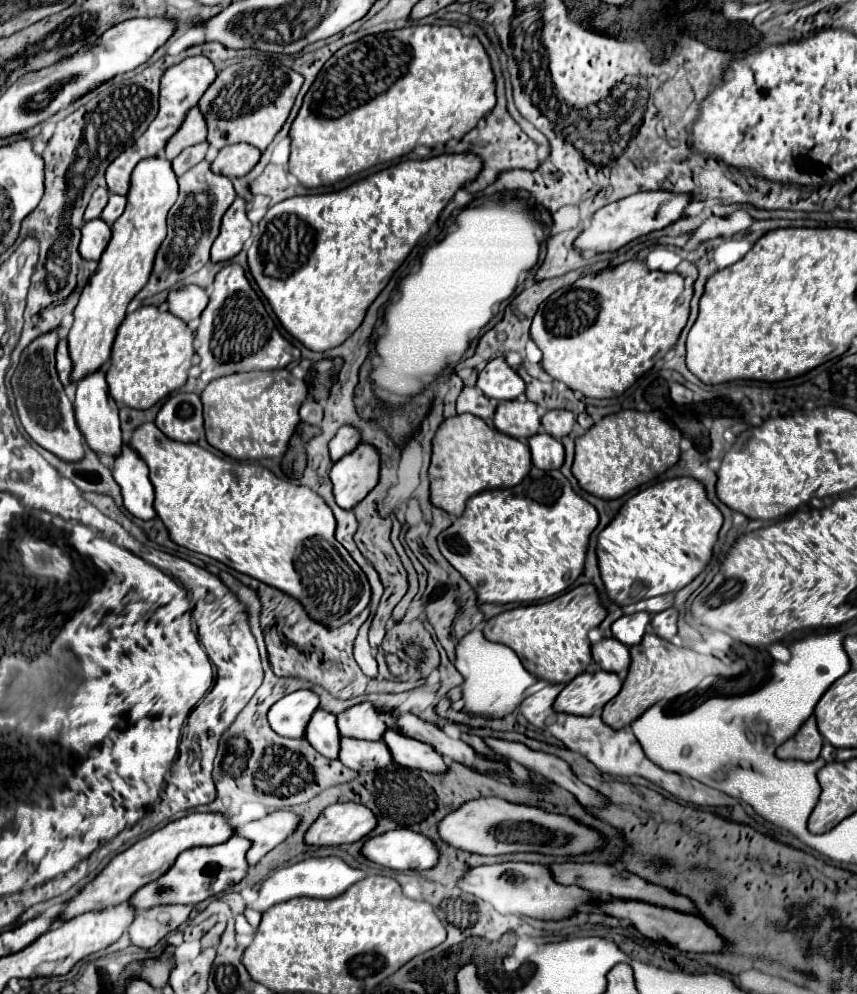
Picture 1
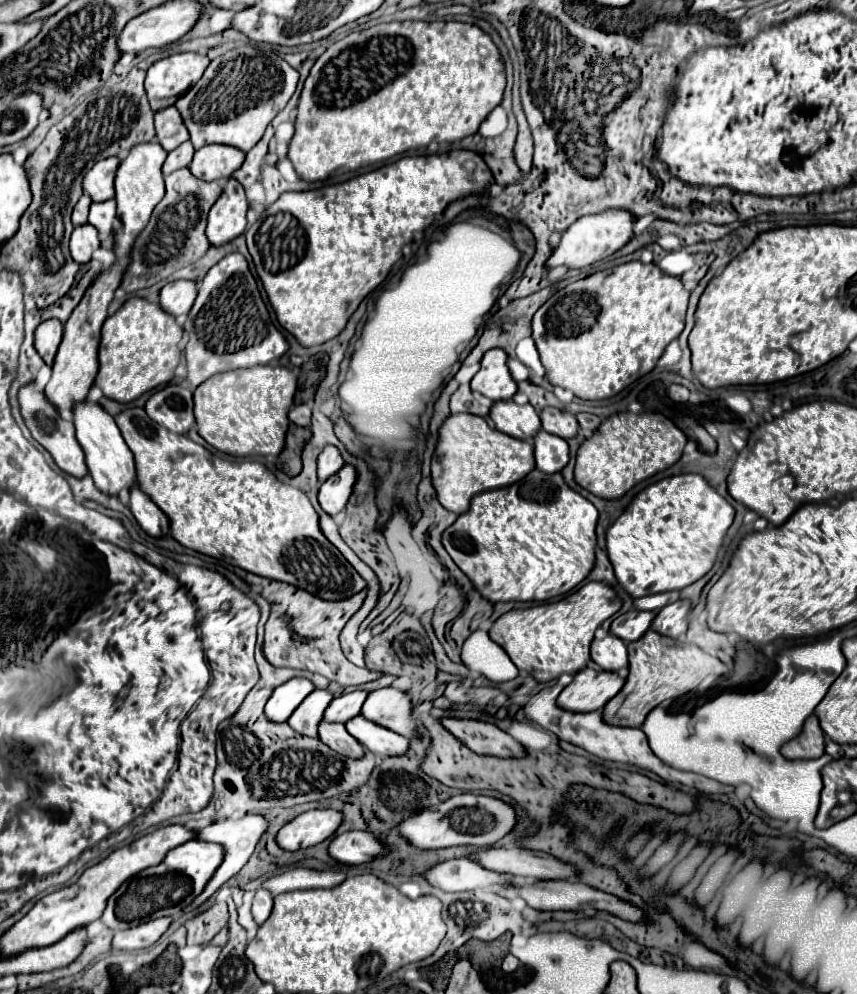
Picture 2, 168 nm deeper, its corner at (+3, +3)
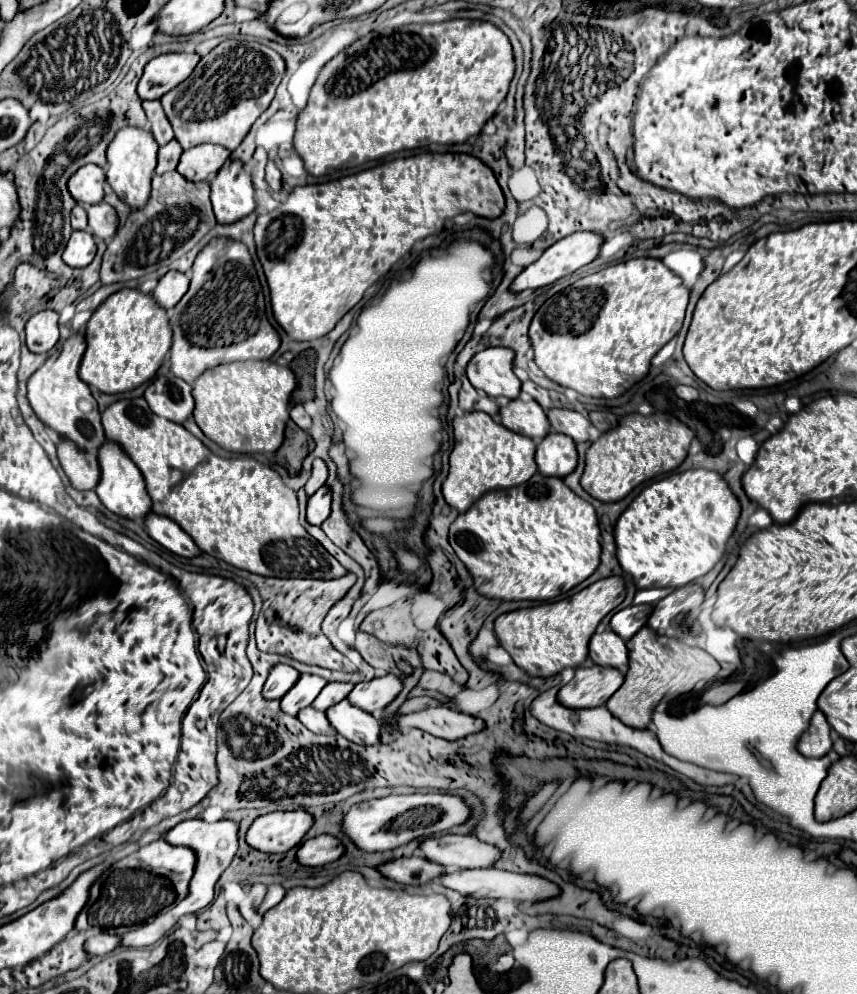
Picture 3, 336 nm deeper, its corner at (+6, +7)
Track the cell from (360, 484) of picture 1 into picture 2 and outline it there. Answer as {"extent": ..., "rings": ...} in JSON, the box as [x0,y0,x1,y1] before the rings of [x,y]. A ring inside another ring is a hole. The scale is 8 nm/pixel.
{"extent":[318,466,356,516],"rings":[[[344,466],[338,474],[330,476],[318,492],[318,502],[322,506],[322,510],[330,516],[336,516],[338,512],[344,510],[350,494],[352,494],[352,486],[356,480],[356,470],[352,466]]]}

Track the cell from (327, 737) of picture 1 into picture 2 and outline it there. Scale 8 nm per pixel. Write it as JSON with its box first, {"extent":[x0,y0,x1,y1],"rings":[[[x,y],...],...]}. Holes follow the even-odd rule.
{"extent":[288,690,334,738],"rings":[[[314,690],[310,692],[310,696],[306,696],[306,700],[302,700],[302,704],[294,710],[294,716],[290,716],[288,724],[306,736],[316,738],[316,730],[318,730],[318,722],[324,716],[326,706],[330,704],[334,696],[328,690]]]}

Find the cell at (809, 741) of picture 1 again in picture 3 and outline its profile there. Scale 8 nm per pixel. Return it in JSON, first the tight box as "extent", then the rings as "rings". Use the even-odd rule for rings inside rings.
{"extent":[797,710,833,758],"rings":[[[817,710],[811,718],[811,726],[801,734],[801,738],[797,742],[797,750],[809,758],[825,756],[833,744],[829,738],[829,732],[831,732],[831,726],[827,724],[823,712]]]}

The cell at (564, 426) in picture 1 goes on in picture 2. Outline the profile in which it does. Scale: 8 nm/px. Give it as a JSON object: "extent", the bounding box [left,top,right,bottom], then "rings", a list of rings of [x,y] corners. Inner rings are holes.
{"extent":[540,408,578,440],"rings":[[[544,408],[540,412],[540,420],[542,420],[542,430],[556,434],[564,440],[574,438],[578,434],[578,420],[570,412],[564,412],[558,408]]]}

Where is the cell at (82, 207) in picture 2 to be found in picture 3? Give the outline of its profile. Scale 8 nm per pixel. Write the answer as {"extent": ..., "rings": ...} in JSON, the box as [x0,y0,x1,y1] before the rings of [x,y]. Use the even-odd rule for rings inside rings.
{"extent":[71,204,87,230],"rings":[[[79,204],[71,210],[71,226],[73,230],[87,230],[87,214],[85,208]]]}

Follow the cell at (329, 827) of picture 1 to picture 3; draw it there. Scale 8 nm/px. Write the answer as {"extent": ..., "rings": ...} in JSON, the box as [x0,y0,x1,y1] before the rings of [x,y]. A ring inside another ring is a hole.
{"extent":[247,810,315,852],"rings":[[[307,810],[271,812],[259,816],[247,832],[247,844],[261,852],[287,852],[295,848],[311,830],[315,818]]]}

